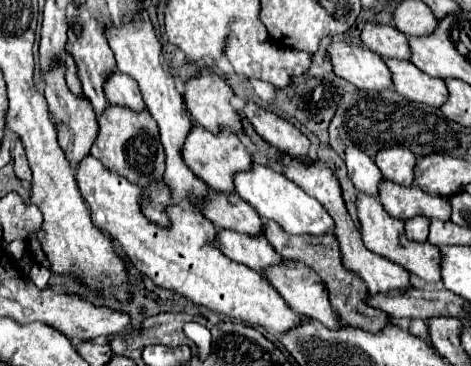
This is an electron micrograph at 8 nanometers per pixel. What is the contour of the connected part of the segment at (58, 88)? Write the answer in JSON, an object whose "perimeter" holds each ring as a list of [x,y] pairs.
{"perimeter":[[[62,52],[62,56],[52,64],[54,70],[48,70],[44,74],[44,84],[46,84],[46,102],[50,106],[50,112],[54,114],[56,120],[56,128],[58,128],[58,140],[60,146],[64,148],[72,168],[78,166],[78,162],[90,154],[90,146],[98,134],[98,122],[96,122],[96,114],[94,108],[90,106],[90,100],[86,96],[76,96],[70,92],[70,88],[66,86],[66,52]]]}

